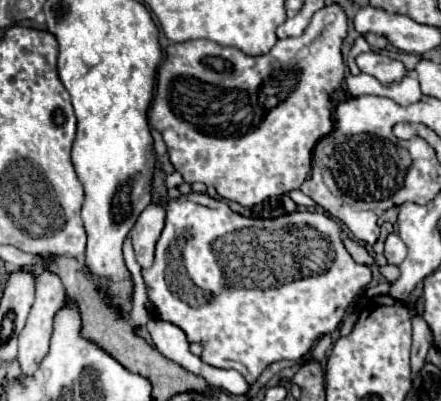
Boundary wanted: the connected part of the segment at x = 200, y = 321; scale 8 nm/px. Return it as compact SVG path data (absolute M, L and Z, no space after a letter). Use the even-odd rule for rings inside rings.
M190 193L190 195L180 195L178 199L168 203L166 209L166 227L156 243L156 253L154 253L154 263L148 269L142 269L142 277L144 283L148 287L148 299L154 305L154 315L162 321L174 323L176 327L180 327L188 341L200 341L204 343L204 353L200 355L200 359L212 367L222 367L222 369L234 369L240 367L242 377L248 381L248 385L254 385L256 379L260 377L260 373L274 361L284 361L284 359L302 359L310 347L314 345L314 341L318 341L322 335L332 333L344 313L346 307L354 301L354 297L372 281L372 273L368 265L358 265L354 263L354 259L350 257L348 249L344 247L344 239L342 239L342 227L328 217L322 211L308 211L308 209L298 209L296 213L286 213L280 215L276 219L250 219L250 217L242 217L238 213L234 213L224 201L214 201L208 195L198 195L198 193ZM244 227L244 235L228 235L232 231L238 231Z

